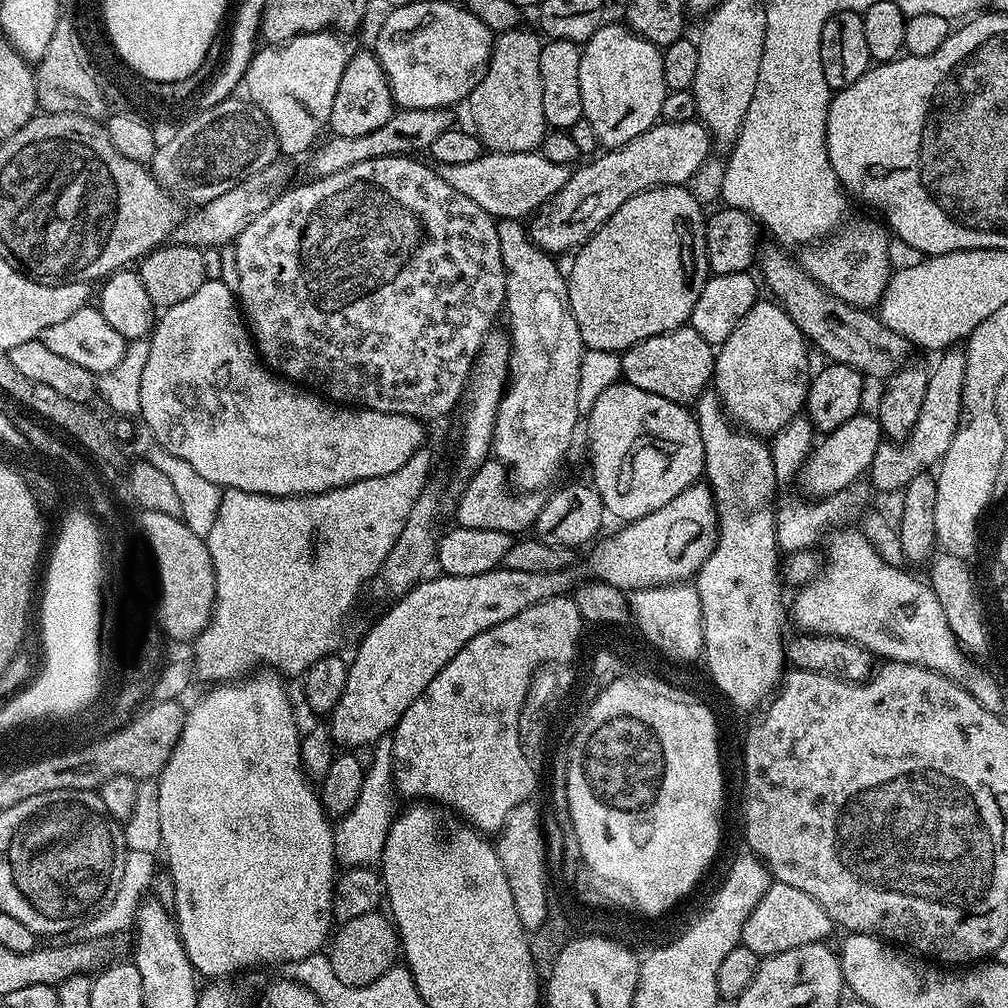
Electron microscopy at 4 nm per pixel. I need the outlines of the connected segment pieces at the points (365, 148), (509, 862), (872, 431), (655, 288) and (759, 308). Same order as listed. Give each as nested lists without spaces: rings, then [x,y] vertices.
[[[400,108],[393,111],[392,117],[384,125],[378,126],[378,130],[370,130],[370,134],[362,134],[359,138],[329,135],[329,140],[325,139],[311,153],[311,156],[313,155],[311,175],[317,177],[338,174],[338,170],[350,170],[350,166],[358,166],[358,162],[374,158],[427,153],[432,143],[446,129],[453,127],[452,114],[447,108]]]
[[[525,802],[510,810],[506,822],[494,840],[496,853],[510,882],[510,894],[514,894],[514,910],[518,910],[518,918],[525,930],[535,930],[544,924],[547,918],[547,894],[550,889],[548,868],[544,865],[544,828],[540,825],[540,812],[532,804],[535,803]]]
[[[858,414],[850,418],[850,422],[842,422],[838,430],[827,433],[824,440],[815,445],[808,454],[808,459],[804,461],[804,466],[800,472],[802,484],[809,497],[823,498],[833,496],[836,492],[843,492],[853,487],[852,483],[860,475],[867,473],[871,469],[874,454],[878,454],[878,446],[882,442],[880,422],[875,415],[864,416]]]
[[[671,184],[661,188],[651,188],[642,194],[634,194],[634,198],[630,198],[630,202],[622,202],[622,206],[618,206],[614,215],[585,244],[580,245],[578,251],[571,257],[571,259],[573,258],[572,269],[567,269],[566,272],[568,309],[572,311],[578,322],[578,330],[582,334],[585,349],[620,354],[623,353],[625,348],[632,348],[646,338],[654,338],[658,334],[673,332],[675,328],[685,327],[691,321],[694,302],[698,302],[698,294],[702,294],[702,286],[708,280],[710,273],[708,271],[708,259],[706,258],[706,230],[704,229],[706,212],[700,209],[695,194],[687,192],[688,190],[687,187]]]
[[[757,299],[746,318],[734,326],[734,334],[719,345],[714,373],[715,387],[727,411],[764,438],[775,437],[795,416],[801,415],[814,375],[814,367],[808,361],[810,344],[804,332],[798,330],[784,308],[768,300]]]

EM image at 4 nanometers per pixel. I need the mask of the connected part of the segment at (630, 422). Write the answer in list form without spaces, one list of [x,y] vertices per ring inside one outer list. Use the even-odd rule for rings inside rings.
[[[617,382],[603,390],[598,395],[594,406],[586,413],[586,424],[588,420],[588,448],[592,451],[592,477],[591,483],[594,485],[597,494],[602,498],[604,511],[609,517],[617,516],[620,522],[637,520],[654,510],[660,510],[670,502],[670,498],[676,498],[682,494],[691,484],[697,483],[704,476],[704,451],[702,450],[702,434],[698,430],[698,422],[695,415],[685,405],[675,404],[666,398],[658,398],[658,394],[650,394],[650,390],[638,390],[638,386],[627,382]]]

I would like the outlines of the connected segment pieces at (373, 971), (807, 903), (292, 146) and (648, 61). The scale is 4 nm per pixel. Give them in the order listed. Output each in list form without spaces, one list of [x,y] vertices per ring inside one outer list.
[[[377,910],[370,914],[361,914],[359,918],[350,918],[339,927],[335,929],[326,952],[338,982],[351,988],[361,988],[382,978],[382,974],[386,974],[386,970],[397,963],[398,937],[391,919],[383,911]]]
[[[779,882],[769,883],[766,894],[754,906],[750,918],[746,918],[742,943],[754,954],[767,958],[774,954],[782,954],[786,950],[794,950],[798,946],[819,944],[827,941],[828,935],[834,931],[830,914],[806,894],[806,890],[797,890],[794,886],[786,886]]]
[[[336,30],[303,32],[293,40],[287,40],[285,44],[261,47],[248,64],[242,81],[243,87],[248,87],[247,99],[257,104],[270,118],[281,153],[285,157],[300,156],[304,151],[307,153],[321,139],[320,131],[329,127],[330,110],[334,110],[334,94],[338,94],[338,82],[342,82],[342,73],[354,51],[353,45],[348,45],[343,39],[347,40]]]
[[[605,22],[590,39],[584,41],[580,50],[578,86],[582,89],[584,119],[594,126],[597,141],[605,149],[620,148],[626,142],[638,138],[638,134],[654,127],[660,120],[662,102],[669,94],[666,78],[662,78],[661,49],[632,31],[624,22]]]

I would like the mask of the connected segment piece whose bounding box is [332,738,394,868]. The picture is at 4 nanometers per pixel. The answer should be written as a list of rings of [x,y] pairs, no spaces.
[[[391,739],[377,740],[371,752],[372,761],[370,759],[367,761],[362,791],[358,793],[358,800],[354,802],[354,806],[345,816],[335,821],[332,830],[334,854],[344,868],[367,868],[379,865],[380,855],[386,844],[386,834],[394,819]]]

